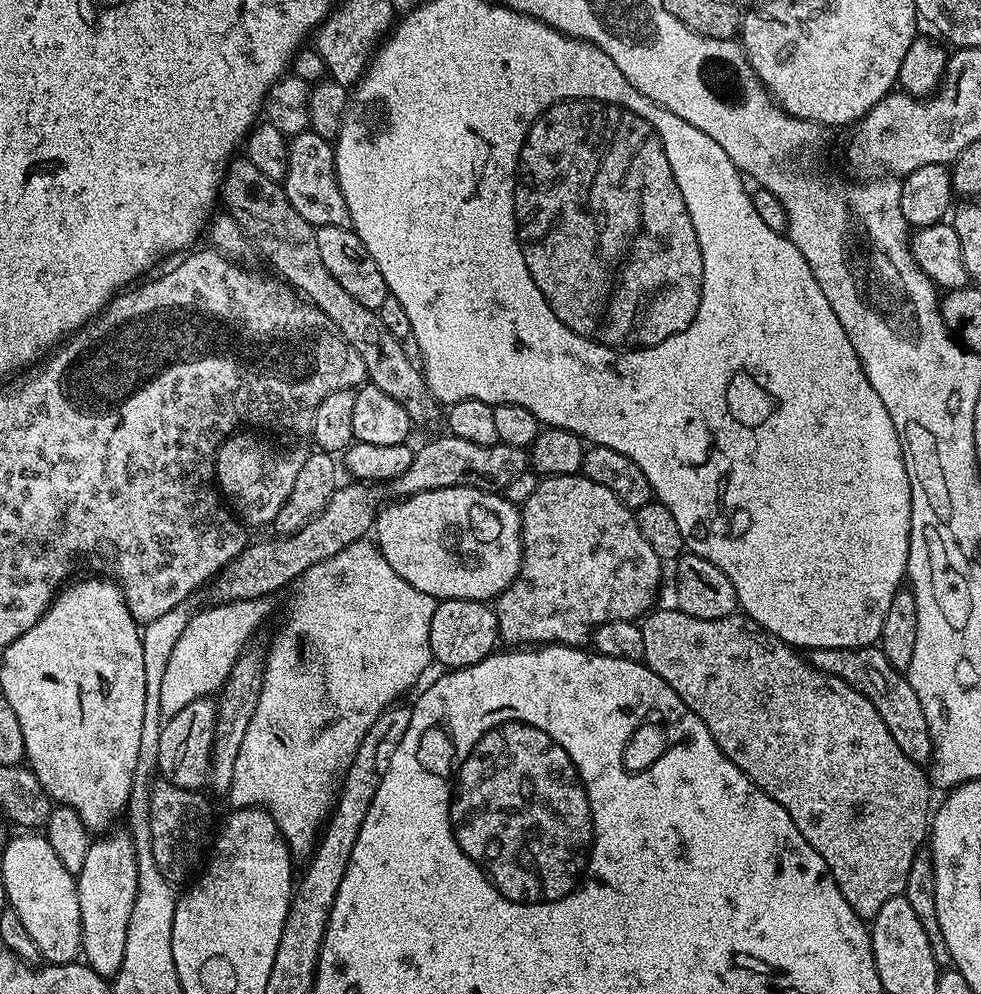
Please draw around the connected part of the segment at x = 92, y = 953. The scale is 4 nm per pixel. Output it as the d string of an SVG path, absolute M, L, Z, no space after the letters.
M128 830L116 831L93 839L86 862L76 877L78 910L82 918L82 956L88 959L85 960L87 967L105 978L115 977L122 966L122 954L126 954L126 930L138 894L138 862L132 834Z

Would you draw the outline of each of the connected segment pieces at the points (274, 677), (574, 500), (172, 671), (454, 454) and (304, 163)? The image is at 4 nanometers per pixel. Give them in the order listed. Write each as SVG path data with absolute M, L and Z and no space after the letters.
M367 539L308 567L293 590L289 617L265 657L267 669L256 707L259 723L246 726L246 738L238 749L234 778L226 796L236 808L261 804L279 825L289 852L300 858L315 849L322 821L334 804L338 777L352 761L366 730L374 726L380 712L397 703L407 688L414 687L428 664L433 663L430 618L434 618L438 601L394 574L380 549Z
M583 474L543 477L538 490L534 490L534 494L530 494L530 498L526 498L526 502L520 508L520 537L524 547L520 572L509 588L501 596L497 596L494 601L500 640L503 643L508 643L505 645L547 646L550 644L570 644L584 646L589 643L592 632L600 624L614 622L615 620L639 621L657 603L657 601L655 602L656 591L660 588L662 562L658 558L658 554L654 554L654 549L646 543L646 538L642 538L642 530L638 530L638 522L633 509L627 508L613 492L606 490L606 486L598 486L598 482L590 482L590 478L586 478Z
M267 597L225 601L189 617L182 636L172 649L162 678L160 710L165 717L178 714L178 710L190 706L190 702L209 697L223 687L234 662L249 645L248 638L255 634L269 614L269 603Z
M443 435L413 451L410 467L398 478L390 481L393 497L413 496L426 490L446 490L450 486L503 493L504 488L510 486L510 481L518 478L518 474L529 471L528 453L518 446L501 443L494 446L474 446L474 442L466 442L466 438Z
M309 130L289 139L288 165L282 183L286 198L290 198L290 206L294 206L294 210L298 210L298 214L302 214L302 218L306 218L306 222L310 222L313 228L347 228L351 225L350 210L346 210L346 198L342 198L336 177L336 153L326 138L320 138Z

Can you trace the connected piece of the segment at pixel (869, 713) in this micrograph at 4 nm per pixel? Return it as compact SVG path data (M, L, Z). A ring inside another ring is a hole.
M675 606L669 608L657 607L655 610L649 611L647 615L639 621L642 630L642 642L646 649L643 663L647 664L650 670L654 670L654 674L658 674L658 678L662 678L662 682L666 682L666 686L670 686L670 690L674 690L674 694L678 694L678 698L682 698L682 702L686 702L686 706L690 706L690 710L694 710L694 714L698 714L698 718L702 718L702 722L706 726L706 730L710 730L710 734L714 738L714 742L718 742L718 746L722 750L722 754L726 754L726 758L730 758L730 762L734 762L734 766L738 766L738 770L742 770L753 782L757 784L766 794L770 794L770 798L774 798L774 802L778 802L778 806L782 806L786 810L786 814L790 814L790 818L794 822L794 826L798 826L798 834L802 834L802 838L806 838L806 842L810 842L810 846L814 846L814 850L818 850L818 854L822 854L822 858L826 862L829 874L834 878L834 882L842 890L842 898L846 898L846 902L850 902L850 906L854 910L854 914L858 914L861 920L871 922L878 914L878 910L882 910L885 902L890 902L890 898L895 896L903 896L904 887L906 886L906 878L910 878L910 862L914 862L914 858L925 847L926 841L930 836L930 808L928 812L928 803L932 800L933 789L930 787L930 776L921 765L915 764L910 758L906 758L906 754L902 754L902 746L898 746L898 742L894 742L894 734L890 734L890 730L886 730L886 722L882 722L882 714L878 714L878 710L874 710L874 706L864 697L858 690L854 690L842 678L826 674L822 670L815 668L813 664L808 663L807 659L797 649L783 644L781 640L774 634L767 632L762 626L758 626L758 622L754 622L743 614L733 614L726 618L714 618L707 620L706 618L694 618L690 614L680 611Z

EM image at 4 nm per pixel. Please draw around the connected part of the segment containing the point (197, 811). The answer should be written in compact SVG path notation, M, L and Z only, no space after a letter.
M163 778L157 779L157 784L153 786L152 792L149 791L147 793L148 797L148 805L150 806L150 834L152 835L152 853L154 854L154 862L158 866L158 870L160 873L166 877L169 882L177 882L176 880L184 880L187 878L188 875L191 874L192 871L195 870L196 867L199 869L201 867L200 859L204 856L204 851L209 851L210 848L210 841L213 839L214 836L214 828L212 832L212 808L208 805L208 800L203 795L205 794L203 791L197 790L191 792L190 790L186 790L185 788L179 788L178 786L174 786L169 780L165 780Z

